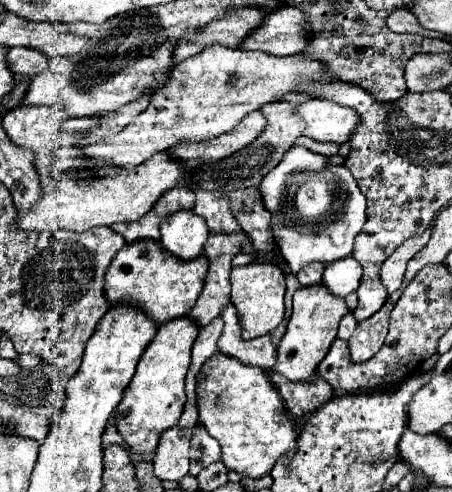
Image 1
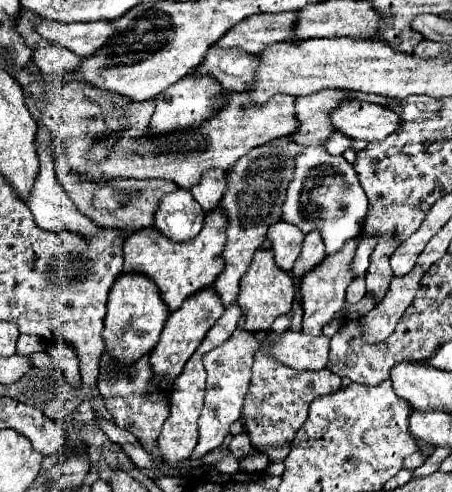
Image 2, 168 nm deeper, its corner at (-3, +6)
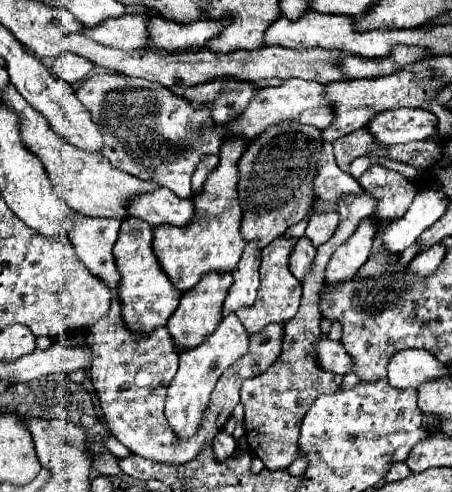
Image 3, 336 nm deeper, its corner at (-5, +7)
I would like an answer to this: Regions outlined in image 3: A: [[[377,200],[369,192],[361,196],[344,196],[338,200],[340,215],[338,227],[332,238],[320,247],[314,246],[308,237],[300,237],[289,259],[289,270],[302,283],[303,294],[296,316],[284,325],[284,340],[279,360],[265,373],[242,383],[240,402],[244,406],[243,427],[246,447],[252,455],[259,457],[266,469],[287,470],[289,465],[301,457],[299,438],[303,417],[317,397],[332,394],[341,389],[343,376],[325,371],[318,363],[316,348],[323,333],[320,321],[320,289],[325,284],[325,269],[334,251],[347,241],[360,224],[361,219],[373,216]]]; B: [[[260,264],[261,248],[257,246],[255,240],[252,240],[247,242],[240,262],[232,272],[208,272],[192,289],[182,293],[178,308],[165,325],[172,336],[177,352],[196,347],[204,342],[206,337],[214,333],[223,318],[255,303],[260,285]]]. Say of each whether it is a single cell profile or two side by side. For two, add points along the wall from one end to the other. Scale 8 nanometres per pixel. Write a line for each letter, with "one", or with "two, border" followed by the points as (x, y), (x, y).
A: two, border (316, 248), (316, 254), (311, 261), (309, 272), (302, 283)
B: two, border (231, 272), (232, 282), (221, 306), (222, 318)

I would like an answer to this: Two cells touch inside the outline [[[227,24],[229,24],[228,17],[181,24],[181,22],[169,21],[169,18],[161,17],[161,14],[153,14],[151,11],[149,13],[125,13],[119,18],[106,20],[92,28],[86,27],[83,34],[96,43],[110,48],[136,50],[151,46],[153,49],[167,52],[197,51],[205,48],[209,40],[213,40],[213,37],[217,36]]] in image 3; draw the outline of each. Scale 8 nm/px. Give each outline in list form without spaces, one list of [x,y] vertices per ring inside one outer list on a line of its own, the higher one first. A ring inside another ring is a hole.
[[[134,13],[112,18],[95,25],[86,27],[83,34],[104,47],[136,50],[149,46],[149,29],[147,20],[149,13]]]
[[[152,14],[147,20],[149,46],[167,52],[197,51],[205,48],[209,40],[213,40],[227,24],[228,17],[181,24],[169,21],[169,18],[161,17],[161,14]]]

